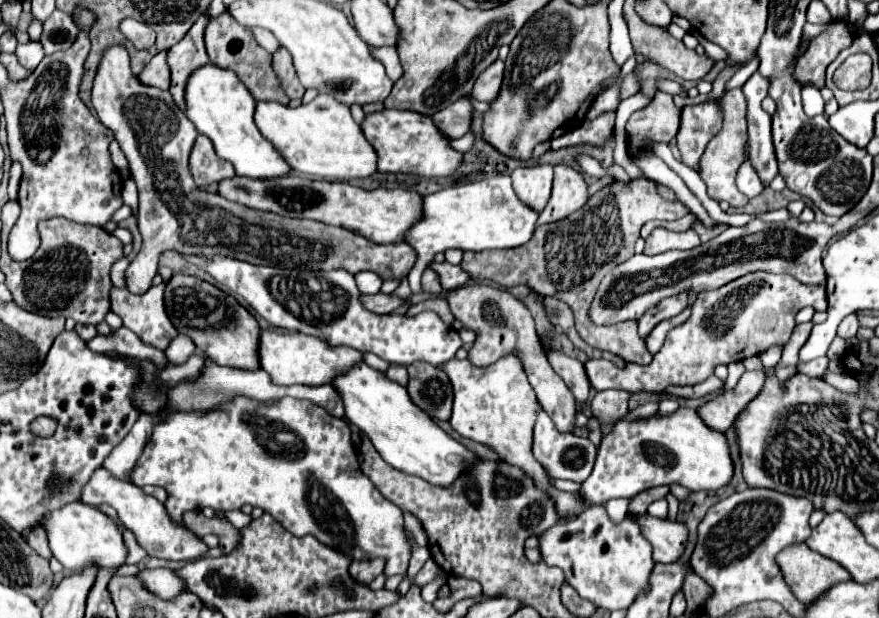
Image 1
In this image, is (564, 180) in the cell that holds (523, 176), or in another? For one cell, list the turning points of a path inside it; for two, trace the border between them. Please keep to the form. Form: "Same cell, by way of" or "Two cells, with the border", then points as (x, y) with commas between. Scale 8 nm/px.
Two cells, with the border (539, 214), (541, 214), (545, 210), (545, 207), (547, 206), (547, 203), (550, 199), (550, 194), (552, 193), (554, 166)

